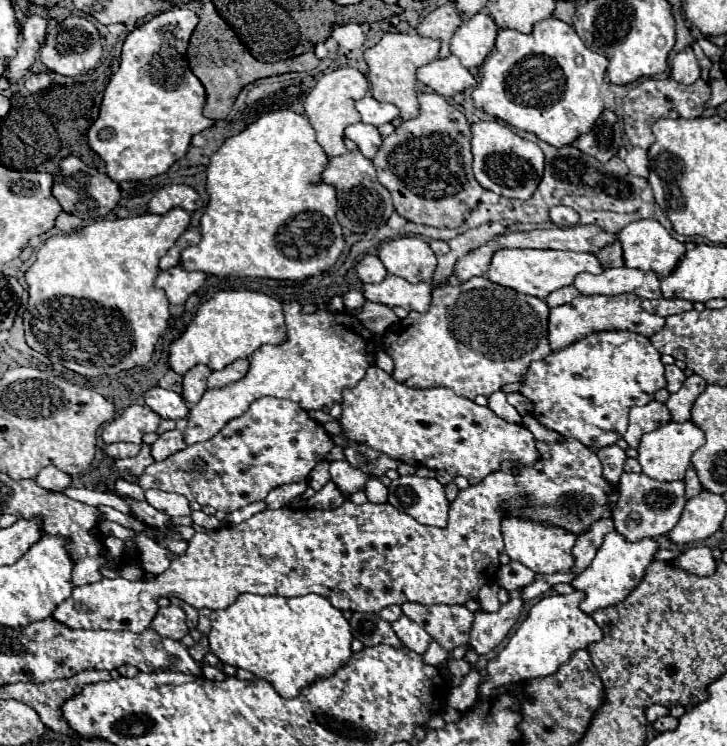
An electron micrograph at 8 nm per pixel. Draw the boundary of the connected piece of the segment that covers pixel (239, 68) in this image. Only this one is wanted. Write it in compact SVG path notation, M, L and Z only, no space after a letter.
M206 2L200 12L200 22L190 38L190 46L188 46L188 62L190 68L194 70L194 76L204 84L206 88L206 104L204 104L204 114L206 118L212 120L224 120L228 118L228 112L234 104L234 100L238 98L240 90L246 84L252 84L260 78L268 78L268 76L276 76L276 74L286 74L286 72L308 72L314 70L320 60L316 58L314 52L306 52L300 54L298 58L288 58L286 62L274 62L274 66L258 62L248 50L246 46L238 40L238 36L234 34L234 30L218 16L216 8L212 2Z

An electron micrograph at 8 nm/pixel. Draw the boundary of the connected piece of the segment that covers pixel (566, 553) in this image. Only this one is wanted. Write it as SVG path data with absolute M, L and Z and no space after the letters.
M506 518L502 522L502 538L504 538L504 552L524 564L526 568L534 570L536 574L554 574L554 572L562 572L568 570L574 564L574 558L570 554L576 538L572 534L566 534L560 528L548 528L548 526L540 526L528 520L520 520L520 518Z

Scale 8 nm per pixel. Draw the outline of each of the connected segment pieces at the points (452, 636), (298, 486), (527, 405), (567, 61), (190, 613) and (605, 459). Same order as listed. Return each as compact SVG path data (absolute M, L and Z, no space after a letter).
M406 602L402 604L402 612L418 622L446 650L454 650L470 640L474 612L466 606L422 606Z
M292 482L292 484L286 484L286 486L278 486L266 496L266 504L268 504L268 508L282 508L292 498L300 496L306 488L308 488L306 482Z
M508 394L508 402L524 416L524 414L532 414L532 402L526 400L522 394Z
M552 16L542 22L536 22L530 34L522 34L510 28L498 30L496 48L486 56L484 64L480 66L480 82L474 88L472 98L474 104L486 114L508 122L516 130L532 132L540 140L560 148L572 144L580 134L590 132L594 122L602 114L604 100L600 94L600 84L604 82L606 66L606 56L592 52L570 24Z
M170 598L170 602L172 604L176 604L178 606L180 606L186 616L187 616L187 626L189 628L189 630L196 628L197 624L198 624L198 610L196 610L195 608L193 608L192 606L190 606L189 604L186 604L185 602L183 602L182 600L178 600L178 598Z
M606 446L606 448L600 448L596 452L596 456L600 458L600 462L604 466L604 478L610 484L618 484L618 478L622 476L624 462L626 462L624 450L618 448L618 446Z

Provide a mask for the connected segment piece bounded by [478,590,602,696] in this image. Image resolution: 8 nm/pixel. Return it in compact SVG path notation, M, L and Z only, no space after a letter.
M574 590L572 594L566 596L552 594L536 602L530 608L528 618L518 626L518 630L510 638L508 646L494 660L488 662L486 676L482 678L482 684L478 688L480 696L490 696L494 688L510 682L550 676L570 660L570 654L574 654L574 650L588 648L590 642L600 642L602 640L600 626L594 622L590 614L580 610L582 598L584 598L582 590Z

